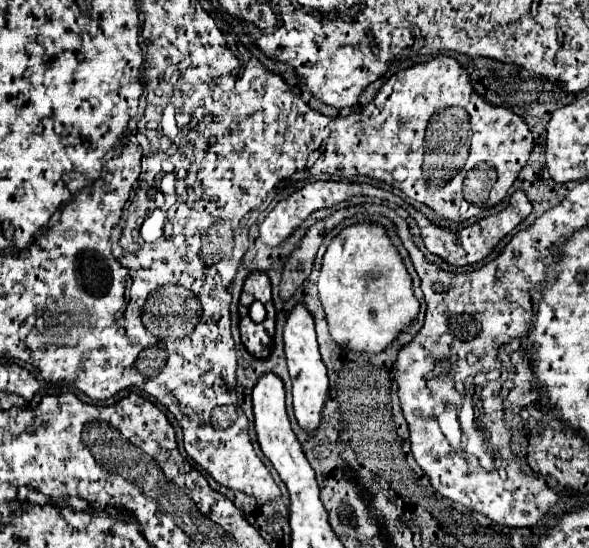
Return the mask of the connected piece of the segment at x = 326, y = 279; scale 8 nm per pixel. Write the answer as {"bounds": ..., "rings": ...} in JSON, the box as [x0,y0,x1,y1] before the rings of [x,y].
{"bounds":[318,223,420,351],"rings":[[[354,223],[330,241],[322,259],[318,291],[332,339],[352,351],[386,349],[420,309],[404,259],[380,223]]]}

